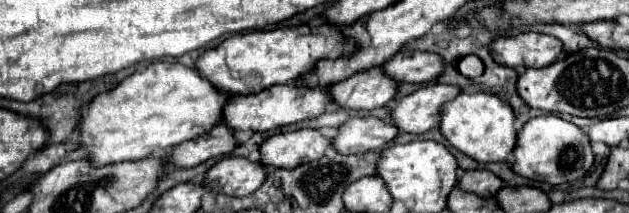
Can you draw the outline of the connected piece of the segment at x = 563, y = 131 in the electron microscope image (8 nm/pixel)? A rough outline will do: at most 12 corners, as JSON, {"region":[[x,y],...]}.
{"region":[[555,115],[517,133],[511,169],[541,183],[581,179],[589,137]]}

